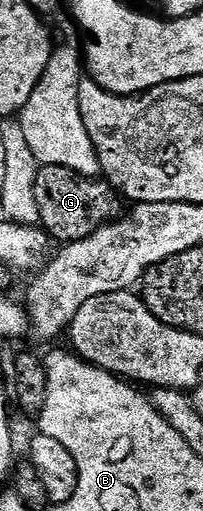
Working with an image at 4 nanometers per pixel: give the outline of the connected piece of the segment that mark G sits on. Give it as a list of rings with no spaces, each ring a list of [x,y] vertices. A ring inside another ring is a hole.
[[[42,164],[33,190],[40,213],[38,226],[46,231],[52,240],[60,239],[58,242],[63,245],[89,237],[98,227],[105,226],[112,219],[120,218],[125,207],[119,192],[113,190],[102,178],[90,179],[61,165]]]

